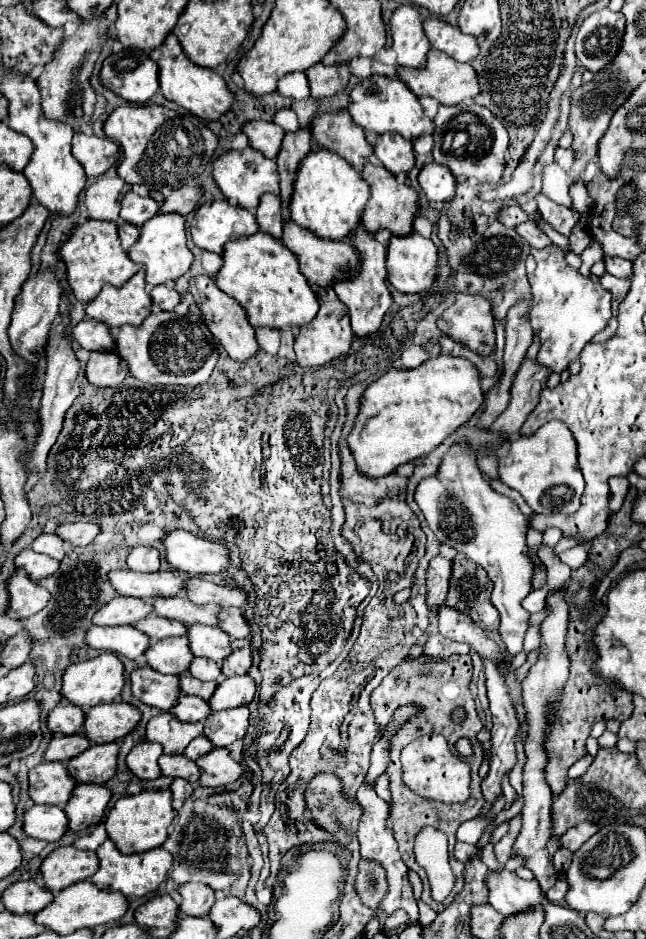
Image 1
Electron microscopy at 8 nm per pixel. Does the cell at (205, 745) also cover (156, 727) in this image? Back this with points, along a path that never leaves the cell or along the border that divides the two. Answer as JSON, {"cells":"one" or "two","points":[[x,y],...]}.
{"cells":"two","points":[[183,754],[185,748],[187,748],[191,740],[197,739],[197,736],[203,735]]}

